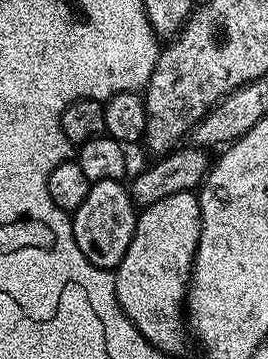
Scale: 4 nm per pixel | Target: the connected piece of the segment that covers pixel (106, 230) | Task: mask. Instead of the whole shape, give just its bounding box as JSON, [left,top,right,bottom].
[70,180,138,270]

